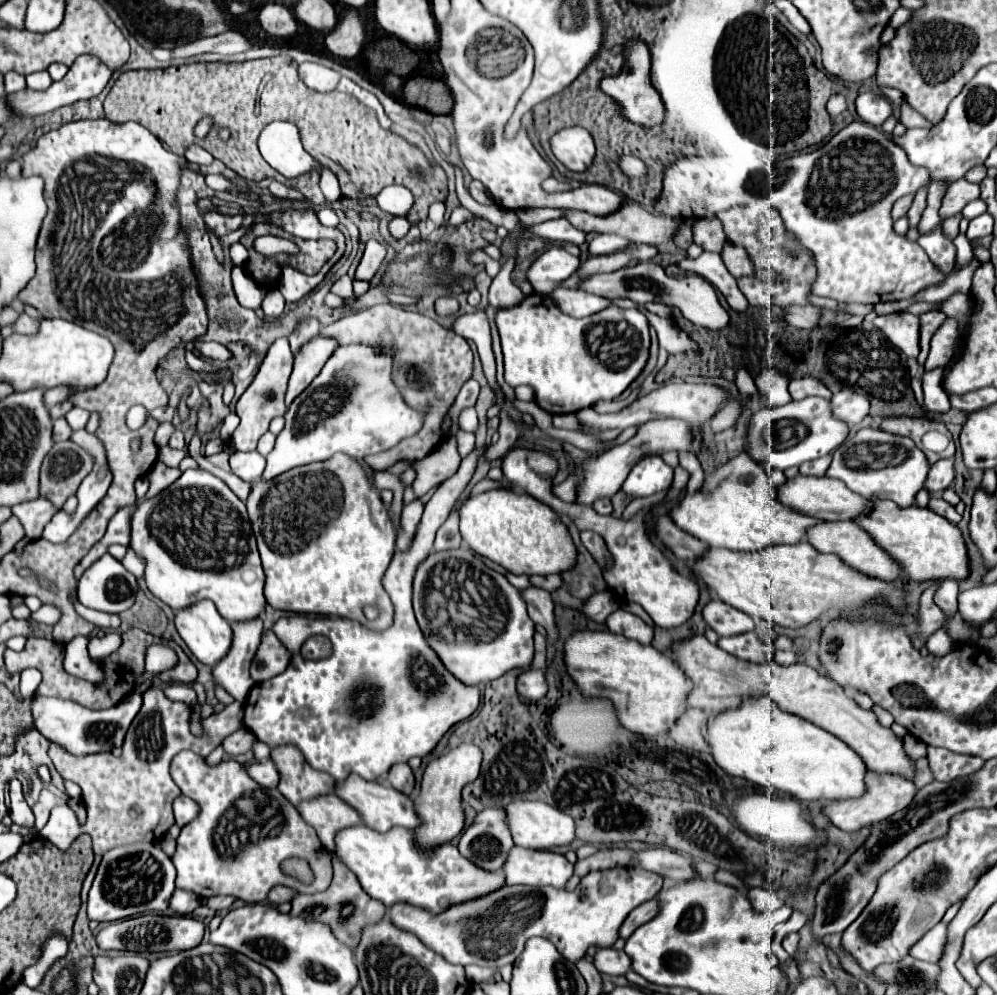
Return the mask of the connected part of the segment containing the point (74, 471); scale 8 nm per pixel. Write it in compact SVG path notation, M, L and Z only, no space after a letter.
M58 442L44 458L40 472L40 496L62 508L68 496L76 494L80 482L90 474L94 458L78 444Z

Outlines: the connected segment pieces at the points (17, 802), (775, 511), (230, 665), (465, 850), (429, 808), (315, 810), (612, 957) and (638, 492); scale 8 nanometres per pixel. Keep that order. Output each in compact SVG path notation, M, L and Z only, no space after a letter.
M10 780L10 800L12 800L12 806L10 806L10 818L12 818L12 822L28 830L28 834L24 836L24 842L36 838L38 834L32 830L34 828L34 814L32 814L30 806L26 804L24 796L22 796L20 780Z
M746 452L730 458L714 476L710 476L700 492L684 496L684 500L672 510L672 520L696 536L708 546L728 548L738 552L758 552L768 546L798 544L806 538L806 530L822 520L806 516L778 500L776 486L770 484L768 476L756 478L756 468L764 468L754 462Z
M262 620L252 622L236 622L232 624L234 630L234 642L230 648L230 654L214 666L214 684L222 686L234 700L244 702L248 692L254 686L254 680L250 678L250 662L254 658L254 652L260 646L262 638Z
M486 808L478 812L458 842L460 852L484 870L496 872L504 866L514 840L502 808Z
M460 744L460 746L452 748L448 754L428 762L428 766L424 770L420 796L414 800L418 816L422 820L422 826L416 828L414 832L416 832L416 840L422 848L424 846L434 848L436 844L444 844L462 832L464 814L460 808L460 790L466 784L474 782L474 778L478 778L480 762L482 762L482 750L472 744Z
M326 794L314 800L302 802L298 806L298 812L310 826L314 826L322 846L330 852L336 850L334 838L340 830L362 824L360 814L354 808L350 808L350 804L342 802L342 798L338 798L336 794Z
M600 948L594 954L594 966L602 974L612 974L620 976L630 970L630 958L622 954L622 950L612 950L612 948Z
M646 456L632 468L622 490L634 498L664 492L672 484L672 474L674 470L660 456Z

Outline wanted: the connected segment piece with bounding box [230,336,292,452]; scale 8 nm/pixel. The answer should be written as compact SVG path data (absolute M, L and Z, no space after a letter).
M282 336L270 346L266 358L260 364L256 378L252 380L252 384L246 388L246 392L236 402L236 414L240 416L240 426L234 430L234 434L230 438L236 450L246 450L246 452L256 450L256 444L258 444L260 436L268 432L272 418L284 416L284 412L286 412L284 396L286 396L290 372L292 372L292 350L288 346L288 338Z

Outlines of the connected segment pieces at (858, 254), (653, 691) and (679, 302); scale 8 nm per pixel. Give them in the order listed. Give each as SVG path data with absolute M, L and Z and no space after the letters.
M852 122L832 136L826 146L810 154L802 152L790 158L776 158L774 152L766 150L766 146L754 142L754 148L744 152L744 156L680 158L664 170L664 190L660 202L656 204L656 212L672 218L710 218L722 210L738 208L742 204L754 208L772 204L780 210L784 226L792 230L816 258L818 278L812 292L816 296L834 298L836 302L860 302L874 306L878 302L910 298L918 290L938 284L946 278L934 268L918 244L906 240L906 236L894 234L892 230L892 204L906 194L916 194L928 184L930 172L926 168L912 166L904 150L896 146L890 136L866 122Z
M576 632L564 644L564 660L568 674L574 678L584 696L602 696L610 698L618 710L620 722L634 734L642 736L666 736L674 722L688 710L688 694L694 690L690 678L676 660L656 650L654 646L642 646L634 640L622 638L612 632Z
M638 262L636 266L626 266L616 272L584 276L580 280L578 288L584 292L590 292L590 294L604 296L604 298L630 298L640 304L664 302L664 304L680 308L684 318L688 318L690 322L710 328L710 330L720 330L728 324L728 312L720 306L714 288L704 278L700 278L700 276L686 276L682 280L668 278L664 268L656 262Z

